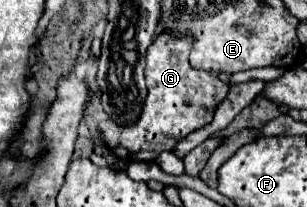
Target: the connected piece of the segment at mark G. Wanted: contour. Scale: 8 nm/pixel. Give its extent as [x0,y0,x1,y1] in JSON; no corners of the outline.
[83,32,229,162]

